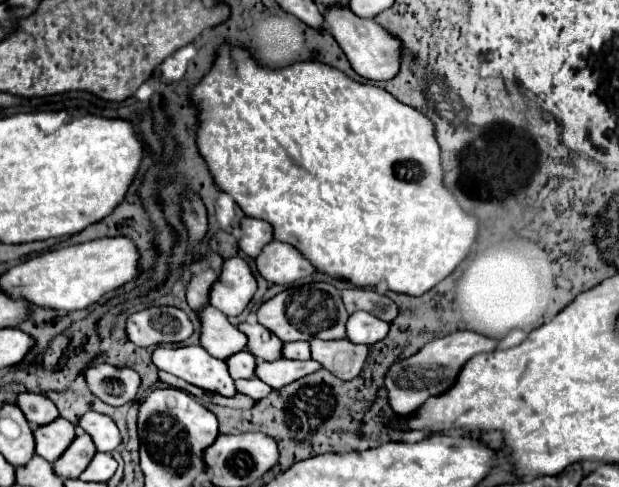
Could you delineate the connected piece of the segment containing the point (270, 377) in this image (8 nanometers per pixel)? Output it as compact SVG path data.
M278 358L274 362L258 360L256 378L264 380L268 386L272 386L276 390L276 388L282 388L282 386L286 386L286 384L290 384L302 376L316 372L318 368L320 368L320 364L314 360L306 360L306 362L284 360L284 358Z

